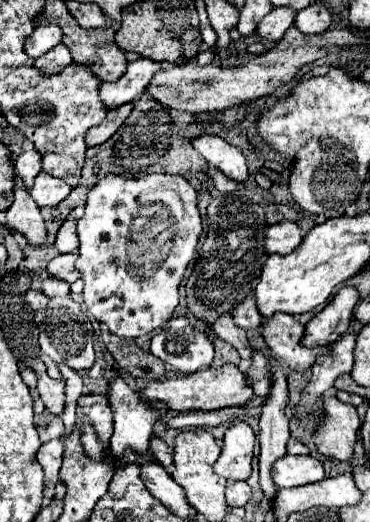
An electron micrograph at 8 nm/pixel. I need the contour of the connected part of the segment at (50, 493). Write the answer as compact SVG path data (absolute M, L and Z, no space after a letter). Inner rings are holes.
M59 438L41 444L41 448L37 450L37 460L39 460L39 464L43 466L43 472L45 472L43 506L47 506L55 496L55 484L57 484L59 468L61 468L61 462L63 462L63 450L65 448L63 448L63 442Z

